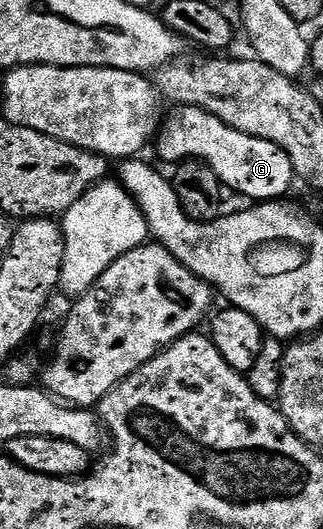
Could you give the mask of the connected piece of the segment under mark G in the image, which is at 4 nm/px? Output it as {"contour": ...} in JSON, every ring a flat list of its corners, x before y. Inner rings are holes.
{"contour":[[179,105,171,111,164,116,153,145,161,160,171,165,188,160,205,162,224,188,239,191,255,203,282,200,289,195,295,174,287,153,277,144,235,131,202,108]]}

